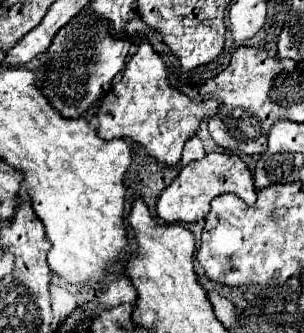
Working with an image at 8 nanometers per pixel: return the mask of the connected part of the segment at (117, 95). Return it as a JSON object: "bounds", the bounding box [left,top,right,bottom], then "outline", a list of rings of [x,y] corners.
{"bounds":[98,40,218,168],"outline":[[[142,40],[136,52],[126,62],[122,70],[120,82],[116,82],[98,108],[98,134],[104,140],[110,138],[130,138],[144,146],[144,150],[162,162],[164,166],[172,168],[182,158],[182,146],[190,140],[204,118],[214,116],[218,112],[216,102],[192,102],[188,96],[178,92],[176,88],[168,86],[166,82],[166,64],[162,62],[160,54],[152,50],[152,46]]]}

